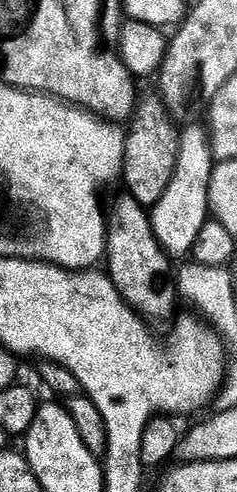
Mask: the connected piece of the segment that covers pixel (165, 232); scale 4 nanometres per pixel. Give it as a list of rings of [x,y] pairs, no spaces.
[[[205,140],[203,142],[203,152],[199,150],[201,142],[179,142],[179,151],[177,152],[177,164],[173,168],[173,180],[169,180],[169,186],[165,188],[165,196],[161,196],[161,200],[157,200],[155,206],[150,207],[149,213],[151,215],[151,227],[153,232],[157,236],[157,240],[164,250],[172,259],[179,260],[178,258],[184,254],[184,256],[190,255],[193,248],[193,240],[197,240],[198,233],[201,232],[201,228],[209,220],[209,207],[210,207],[210,178],[211,171],[203,170],[205,164],[201,162],[203,154],[211,154],[211,146],[205,146]]]

